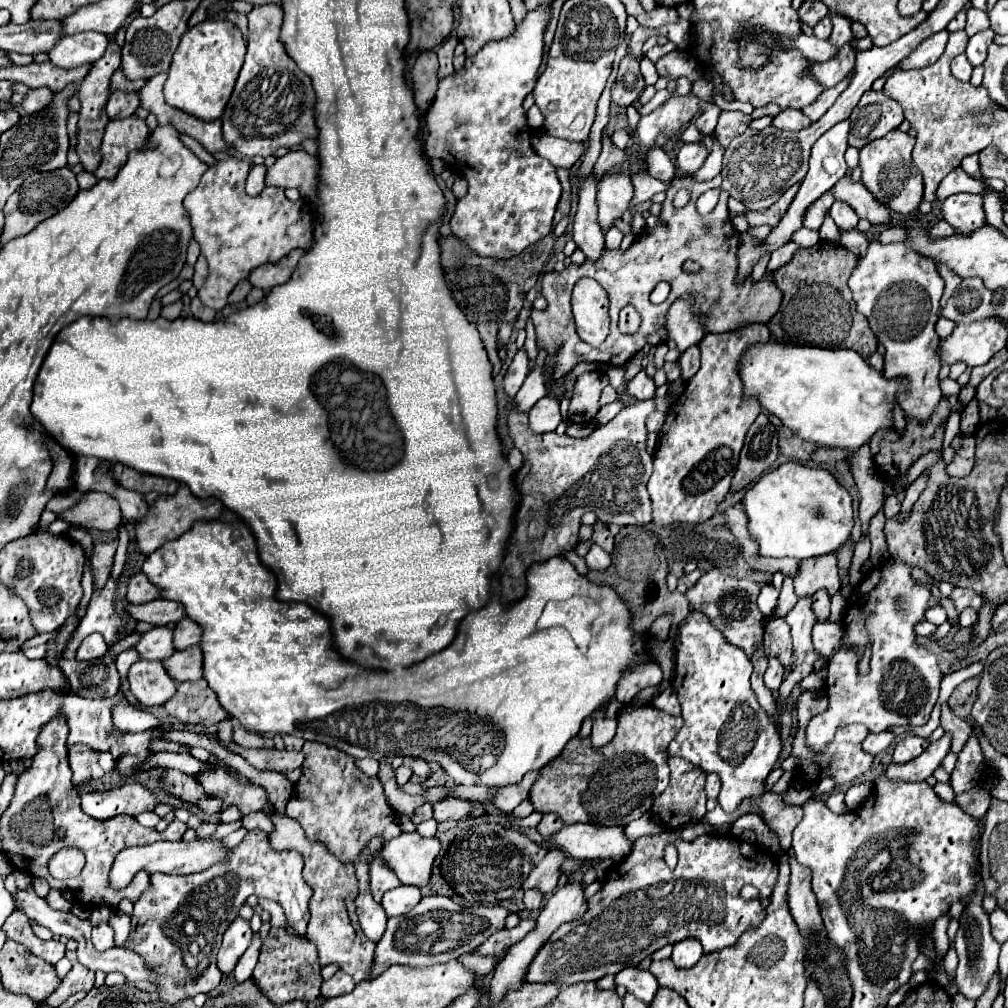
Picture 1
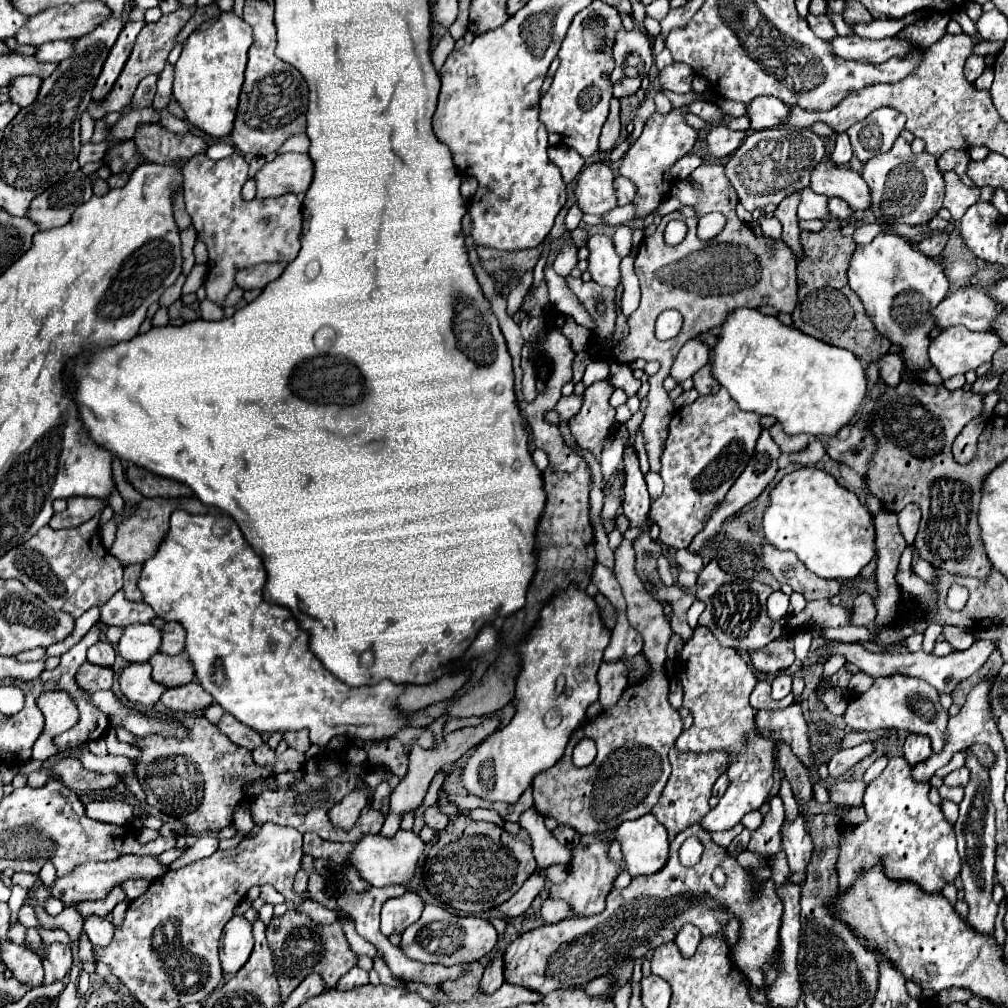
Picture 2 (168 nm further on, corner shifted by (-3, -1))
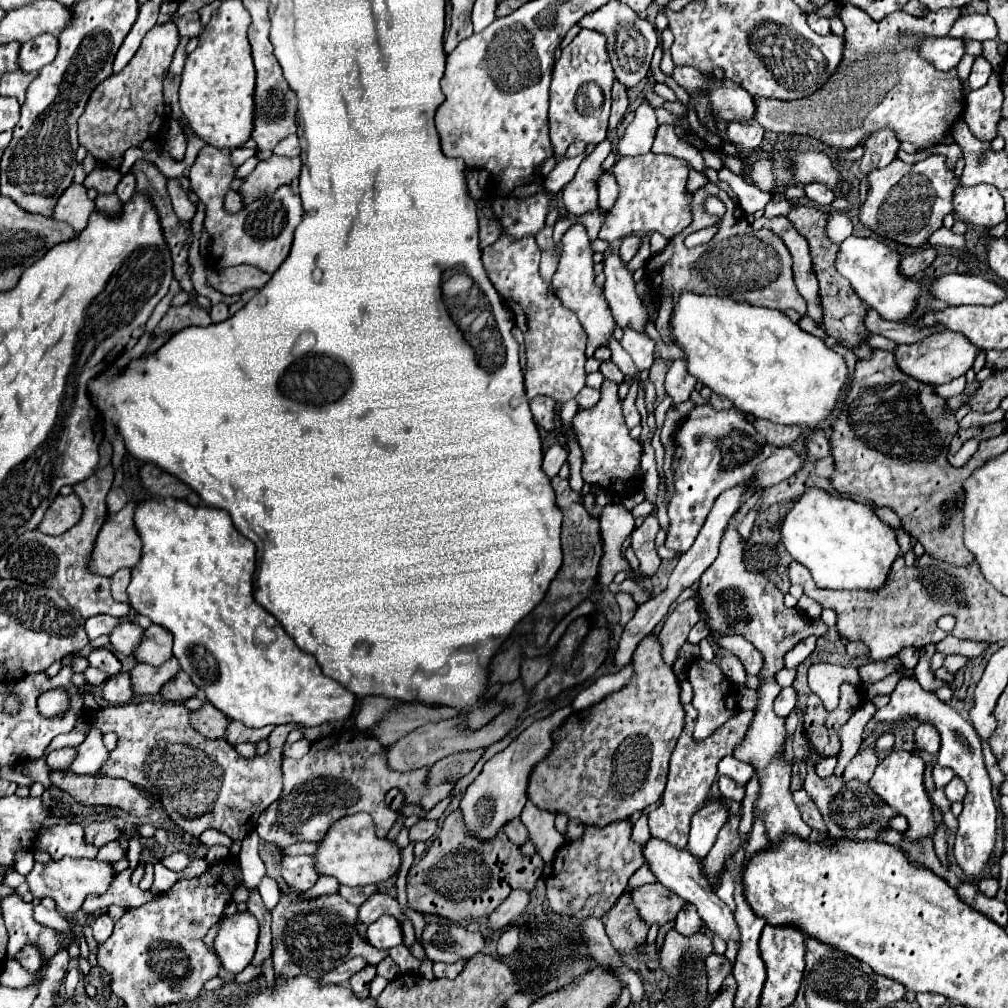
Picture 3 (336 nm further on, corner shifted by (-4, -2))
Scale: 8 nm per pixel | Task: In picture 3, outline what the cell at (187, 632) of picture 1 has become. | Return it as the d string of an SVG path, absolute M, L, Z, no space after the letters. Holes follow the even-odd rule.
M156 624L144 630L140 646L134 650L138 662L150 662L150 666L160 666L172 658L172 634Z

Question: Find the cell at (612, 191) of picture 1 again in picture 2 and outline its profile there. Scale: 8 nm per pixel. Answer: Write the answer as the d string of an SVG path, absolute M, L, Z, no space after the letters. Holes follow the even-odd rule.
M593 163L583 169L575 187L577 205L583 213L605 215L617 207L615 175L605 163Z

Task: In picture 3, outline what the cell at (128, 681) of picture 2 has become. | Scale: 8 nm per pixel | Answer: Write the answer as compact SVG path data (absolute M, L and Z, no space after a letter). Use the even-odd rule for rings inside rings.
M120 672L116 676L106 678L104 686L100 688L100 698L104 698L110 704L126 704L126 702L130 702L134 698L134 692L132 692L128 674Z

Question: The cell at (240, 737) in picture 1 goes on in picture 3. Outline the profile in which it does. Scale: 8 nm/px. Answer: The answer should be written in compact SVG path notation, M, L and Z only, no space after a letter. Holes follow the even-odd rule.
M204 702L196 712L192 712L192 728L206 738L224 738L228 718L216 710L210 702Z

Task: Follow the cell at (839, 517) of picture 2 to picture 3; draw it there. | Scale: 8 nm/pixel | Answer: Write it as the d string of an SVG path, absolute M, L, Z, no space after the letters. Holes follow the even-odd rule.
M808 488L782 524L782 542L792 558L804 564L820 588L880 590L892 562L902 558L896 532L884 524L868 504L836 498L820 488Z

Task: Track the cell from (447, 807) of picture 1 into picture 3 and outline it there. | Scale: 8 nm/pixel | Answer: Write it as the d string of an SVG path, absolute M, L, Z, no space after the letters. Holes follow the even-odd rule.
M420 820L410 828L410 842L426 842L434 836L438 824L436 820Z

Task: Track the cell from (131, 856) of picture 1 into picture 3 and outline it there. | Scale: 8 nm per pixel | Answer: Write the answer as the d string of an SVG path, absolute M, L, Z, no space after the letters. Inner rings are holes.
M62 858L62 860L50 860L48 864L34 862L34 868L26 874L26 882L32 896L36 898L50 896L56 902L56 910L62 914L74 914L88 894L104 894L112 878L114 872L110 864L88 858Z

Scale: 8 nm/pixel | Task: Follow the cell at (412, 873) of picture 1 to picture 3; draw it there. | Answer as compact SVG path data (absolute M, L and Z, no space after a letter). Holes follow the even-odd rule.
M366 812L344 816L336 820L324 840L320 840L318 850L314 854L314 868L320 876L334 876L340 884L346 886L366 886L366 884L378 884L382 880L388 880L396 874L400 866L400 850L394 842L376 838L374 824L370 822L370 816Z

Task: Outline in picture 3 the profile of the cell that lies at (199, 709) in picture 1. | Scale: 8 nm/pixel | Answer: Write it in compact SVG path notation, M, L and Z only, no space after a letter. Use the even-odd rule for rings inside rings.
M180 672L176 674L176 678L172 678L172 682L166 682L166 686L160 690L160 696L168 702L184 702L186 698L192 698L196 690L198 688L192 684L188 674Z

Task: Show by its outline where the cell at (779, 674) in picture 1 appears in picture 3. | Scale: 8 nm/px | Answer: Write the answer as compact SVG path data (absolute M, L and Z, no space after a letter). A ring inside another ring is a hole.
M790 686L790 688L784 688L784 690L778 694L776 702L774 702L776 714L778 714L780 718L786 718L786 716L794 710L794 706L796 706L796 692L794 692L794 688L792 688L792 686Z

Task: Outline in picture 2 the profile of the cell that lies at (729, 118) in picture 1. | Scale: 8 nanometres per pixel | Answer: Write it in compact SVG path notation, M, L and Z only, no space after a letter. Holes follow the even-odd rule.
M695 101L689 105L689 111L699 115L705 121L719 121L725 117L725 113L715 103L709 103L709 101Z

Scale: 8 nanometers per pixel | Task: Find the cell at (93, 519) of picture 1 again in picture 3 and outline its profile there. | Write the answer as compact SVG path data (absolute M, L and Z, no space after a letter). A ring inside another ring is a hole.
M76 494L70 496L58 496L52 506L46 510L42 524L38 526L40 532L44 534L64 534L66 530L70 530L82 516L82 504L78 500Z

